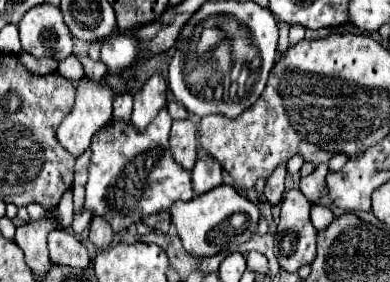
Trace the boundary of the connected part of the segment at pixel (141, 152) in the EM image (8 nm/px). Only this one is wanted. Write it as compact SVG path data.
M163 107L143 131L137 131L129 121L115 119L93 137L85 207L93 215L103 215L115 233L147 215L167 211L175 201L193 199L191 173L173 159L169 149L171 121L167 107Z

